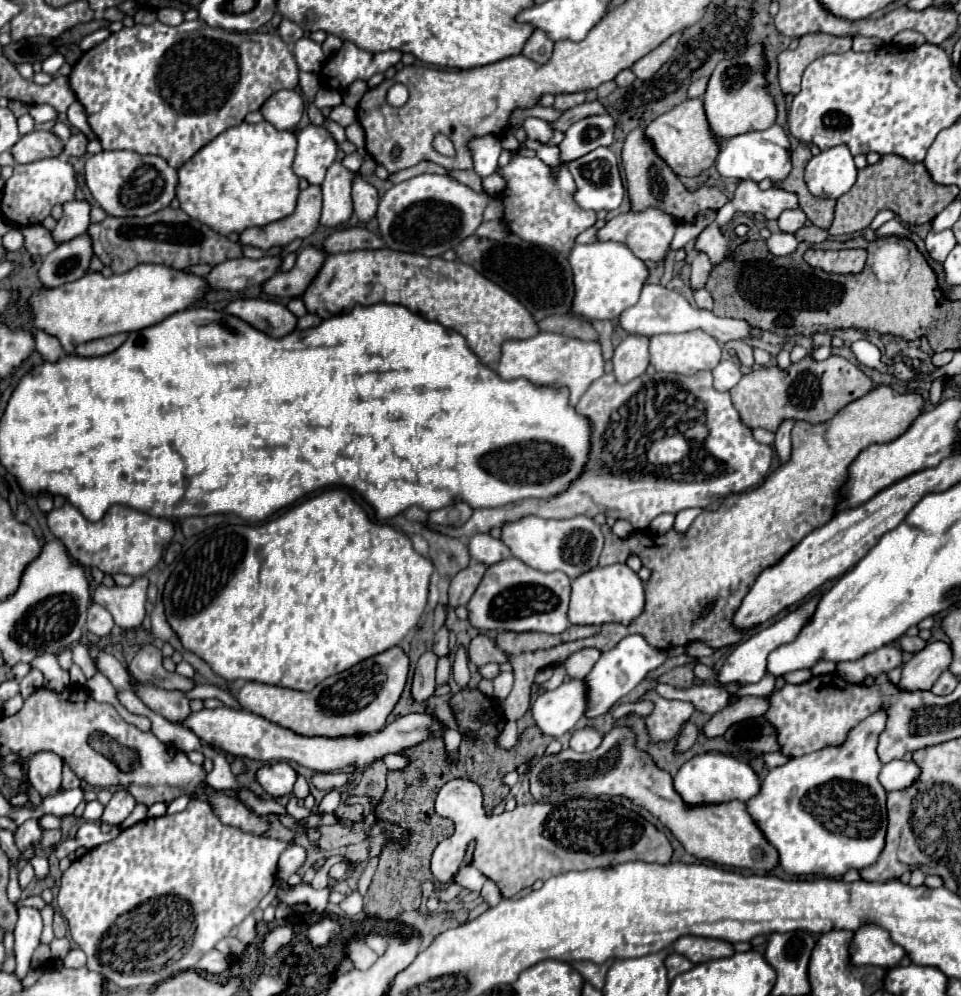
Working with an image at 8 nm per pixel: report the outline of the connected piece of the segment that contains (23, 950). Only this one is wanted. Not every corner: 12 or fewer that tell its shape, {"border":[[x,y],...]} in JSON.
{"border":[[19,909],[15,925],[15,973],[27,975],[39,945],[41,923],[35,909]]}

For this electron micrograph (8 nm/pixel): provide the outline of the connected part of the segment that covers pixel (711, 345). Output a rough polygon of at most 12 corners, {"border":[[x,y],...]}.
{"border":[[705,331],[649,337],[657,373],[695,375],[721,359]]}

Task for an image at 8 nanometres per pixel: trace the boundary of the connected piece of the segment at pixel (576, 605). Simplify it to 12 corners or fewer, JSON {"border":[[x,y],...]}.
{"border":[[625,563],[571,581],[573,625],[631,623],[643,583]]}

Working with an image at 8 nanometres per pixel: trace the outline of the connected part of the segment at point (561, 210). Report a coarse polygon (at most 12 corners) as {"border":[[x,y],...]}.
{"border":[[537,157],[497,171],[505,223],[523,241],[567,253],[595,223]]}

